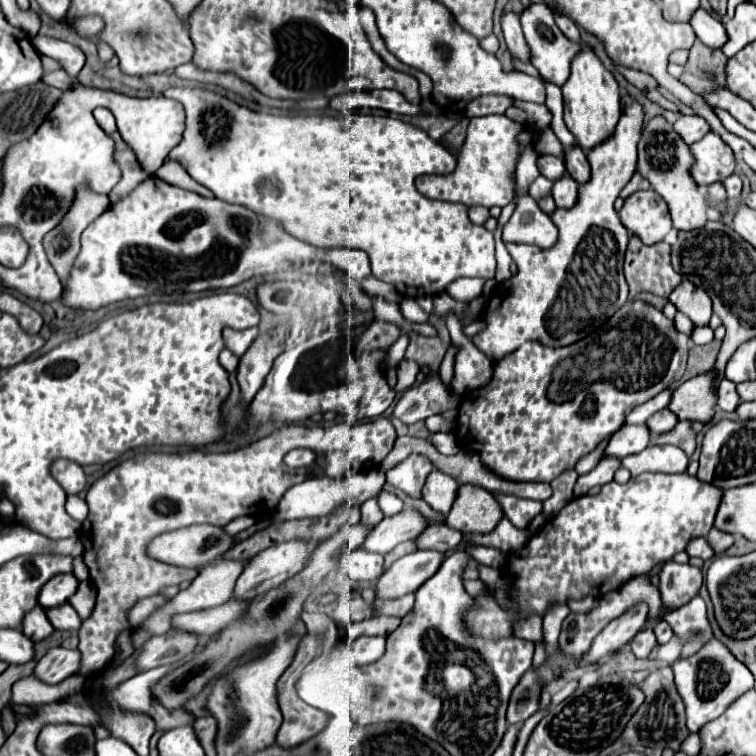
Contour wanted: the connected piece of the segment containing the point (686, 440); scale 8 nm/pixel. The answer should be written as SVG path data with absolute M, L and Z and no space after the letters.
M679 421L671 431L657 435L653 443L655 445L677 445L691 457L695 451L695 431L691 427L691 421Z

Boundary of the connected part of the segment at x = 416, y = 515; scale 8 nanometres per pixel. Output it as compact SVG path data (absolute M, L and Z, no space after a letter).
M403 509L397 515L385 517L375 531L371 531L371 535L365 539L363 547L367 547L367 551L375 551L375 553L389 553L395 545L415 539L423 529L429 527L429 519L421 515L421 511L417 509Z

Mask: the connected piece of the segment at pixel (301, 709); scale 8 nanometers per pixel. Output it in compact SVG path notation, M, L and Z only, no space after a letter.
M297 683L279 693L279 707L283 713L283 725L277 733L277 743L281 747L295 747L323 731L329 723L321 709L307 705L299 697Z

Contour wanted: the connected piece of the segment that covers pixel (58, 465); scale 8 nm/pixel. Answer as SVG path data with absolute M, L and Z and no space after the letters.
M65 459L55 461L51 467L51 473L67 495L77 495L85 489L85 473L83 473L81 465L77 465L73 461L65 461Z

